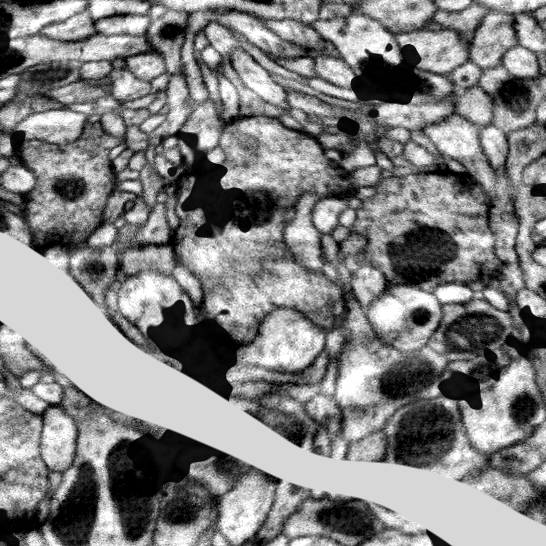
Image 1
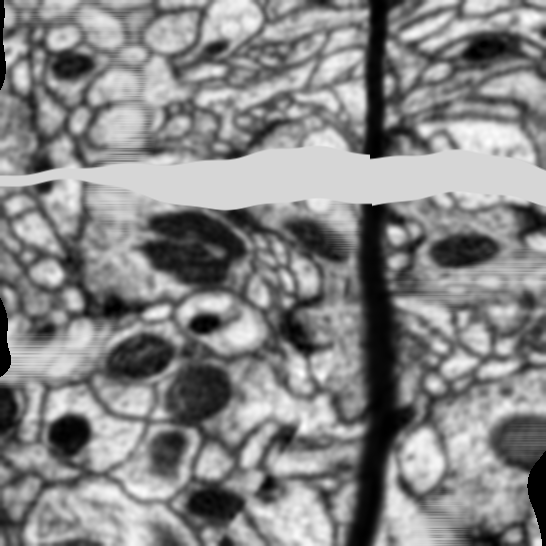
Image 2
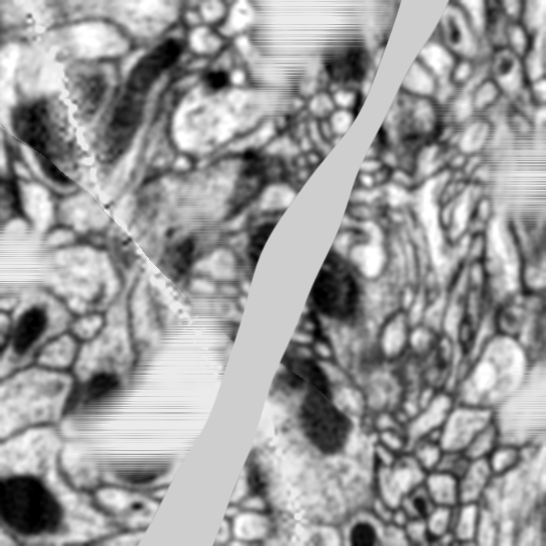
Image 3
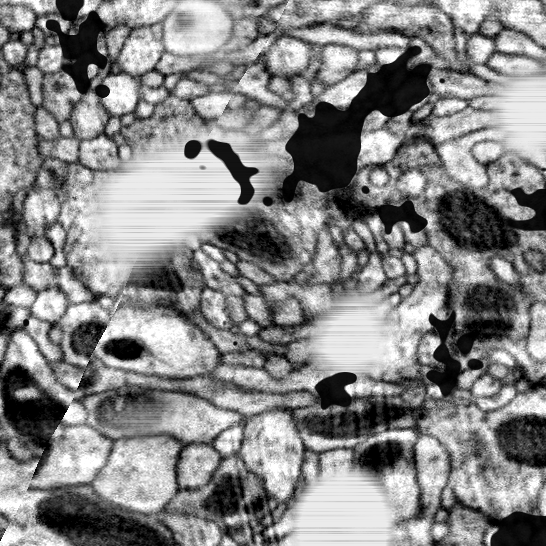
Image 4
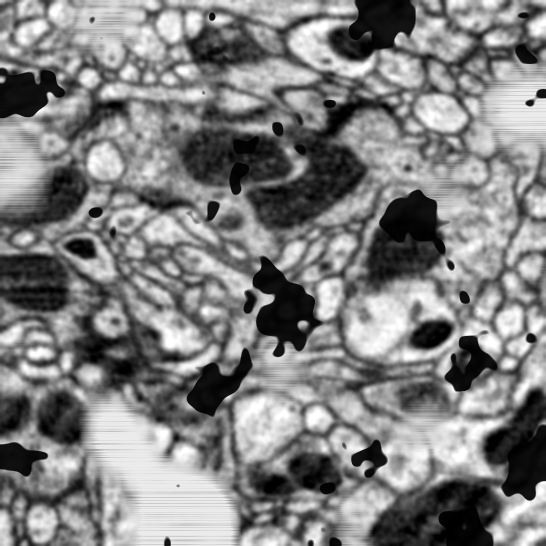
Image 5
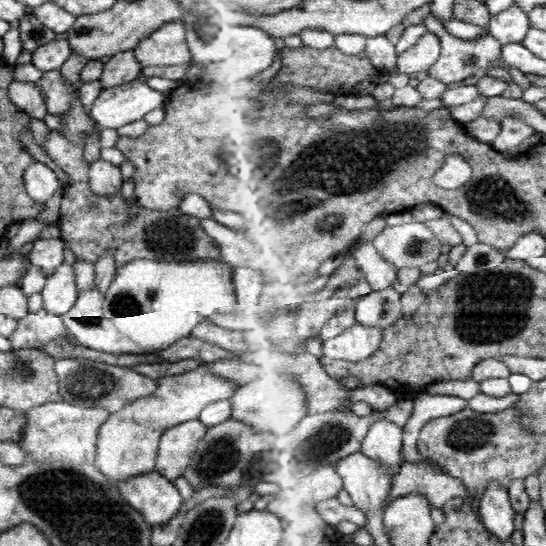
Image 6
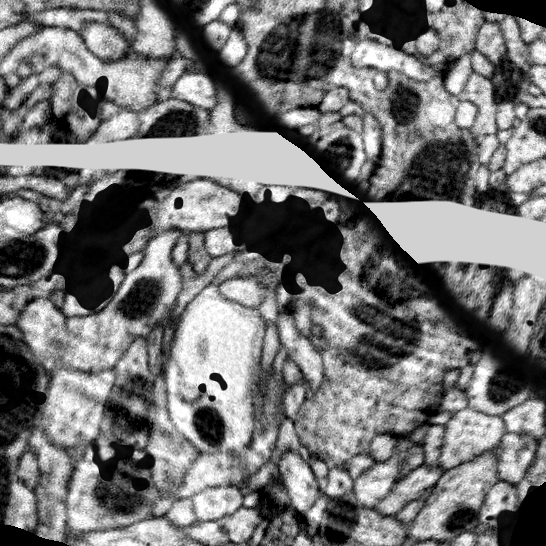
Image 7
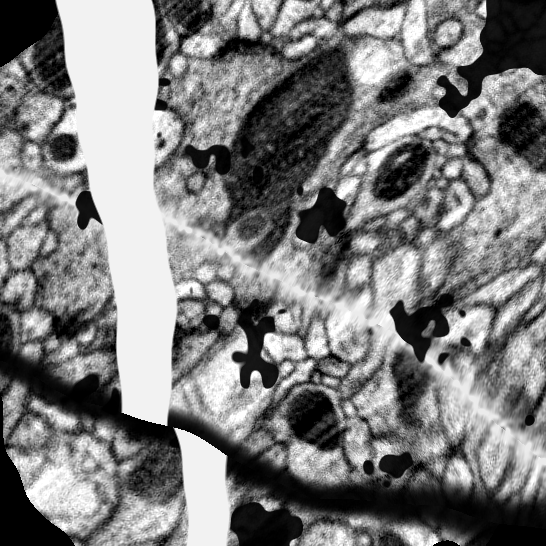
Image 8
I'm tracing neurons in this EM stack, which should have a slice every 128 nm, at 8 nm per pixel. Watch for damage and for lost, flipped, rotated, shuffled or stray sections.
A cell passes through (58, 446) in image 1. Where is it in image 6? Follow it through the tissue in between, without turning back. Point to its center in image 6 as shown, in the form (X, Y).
(407, 521)

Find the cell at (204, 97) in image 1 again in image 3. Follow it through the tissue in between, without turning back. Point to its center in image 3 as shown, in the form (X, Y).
(458, 297)

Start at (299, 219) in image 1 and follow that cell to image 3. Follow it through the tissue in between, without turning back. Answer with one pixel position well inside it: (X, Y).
(221, 266)

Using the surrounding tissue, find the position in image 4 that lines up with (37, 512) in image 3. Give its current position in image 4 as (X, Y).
(30, 403)

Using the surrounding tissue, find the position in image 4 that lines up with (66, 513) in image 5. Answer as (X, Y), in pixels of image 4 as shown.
(474, 526)

